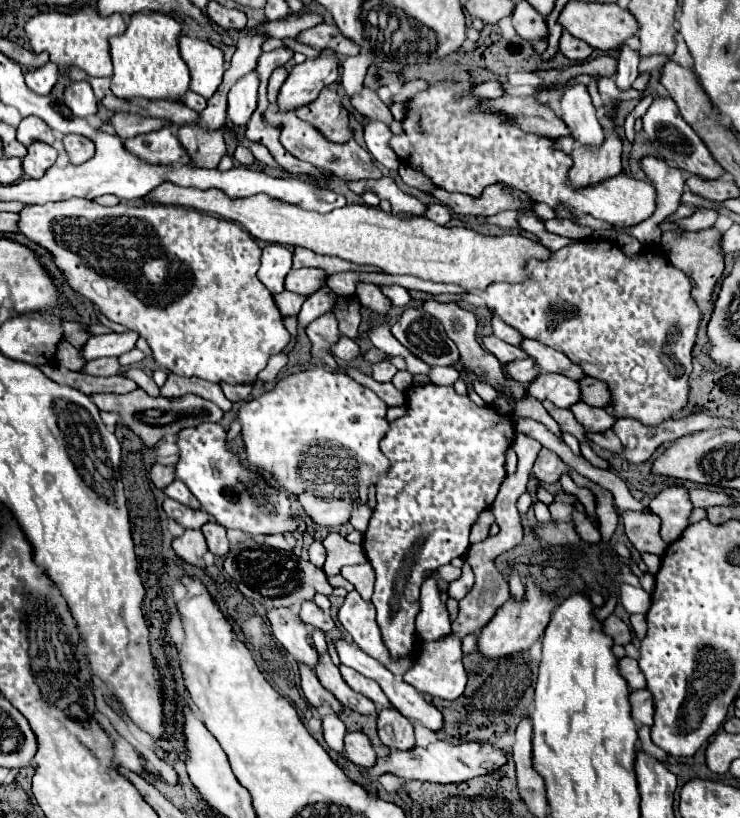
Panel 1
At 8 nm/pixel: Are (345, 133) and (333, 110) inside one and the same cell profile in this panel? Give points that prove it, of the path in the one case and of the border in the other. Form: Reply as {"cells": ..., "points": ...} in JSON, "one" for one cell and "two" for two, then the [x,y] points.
{"cells":"one","points":[[338,127]]}

